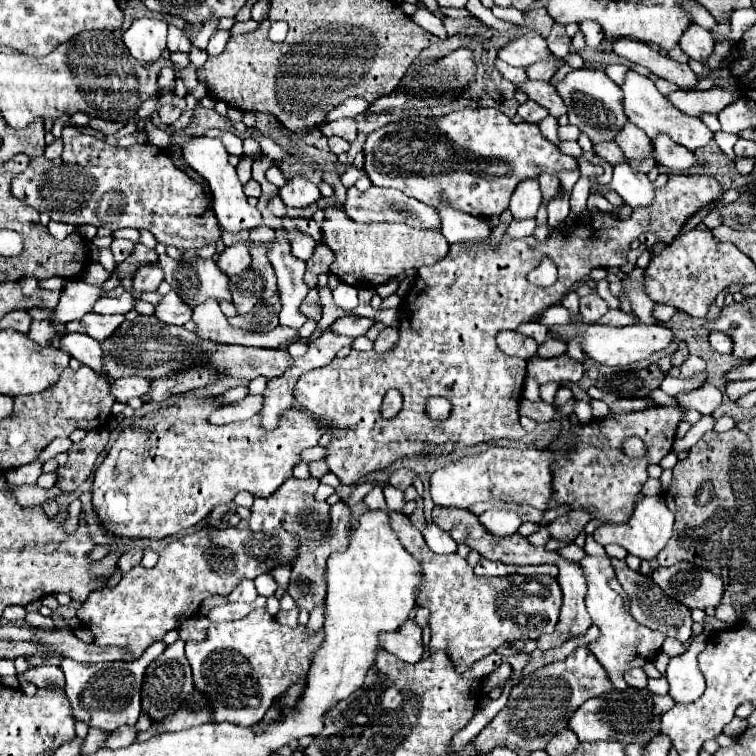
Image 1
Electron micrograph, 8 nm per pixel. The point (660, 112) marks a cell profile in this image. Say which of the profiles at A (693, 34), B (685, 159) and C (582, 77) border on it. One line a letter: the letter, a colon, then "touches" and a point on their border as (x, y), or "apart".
A: apart
B: touches (674, 141)
C: touches (621, 103)

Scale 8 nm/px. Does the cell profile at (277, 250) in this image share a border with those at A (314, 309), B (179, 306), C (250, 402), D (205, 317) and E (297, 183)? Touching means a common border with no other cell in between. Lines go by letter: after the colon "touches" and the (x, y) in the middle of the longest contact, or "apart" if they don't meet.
A: touches (301, 303)
B: apart
C: apart
D: touches (289, 326)
E: apart

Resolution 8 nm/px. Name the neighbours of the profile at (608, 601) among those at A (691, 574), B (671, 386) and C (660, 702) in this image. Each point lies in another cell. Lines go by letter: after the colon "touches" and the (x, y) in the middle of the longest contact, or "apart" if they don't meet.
A: apart
B: apart
C: touches (619, 689)

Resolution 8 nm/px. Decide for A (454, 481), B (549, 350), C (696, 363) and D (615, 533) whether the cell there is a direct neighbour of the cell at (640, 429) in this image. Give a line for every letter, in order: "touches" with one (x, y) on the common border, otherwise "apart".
A: touches (552, 472)
B: apart
C: apart
D: touches (625, 521)

